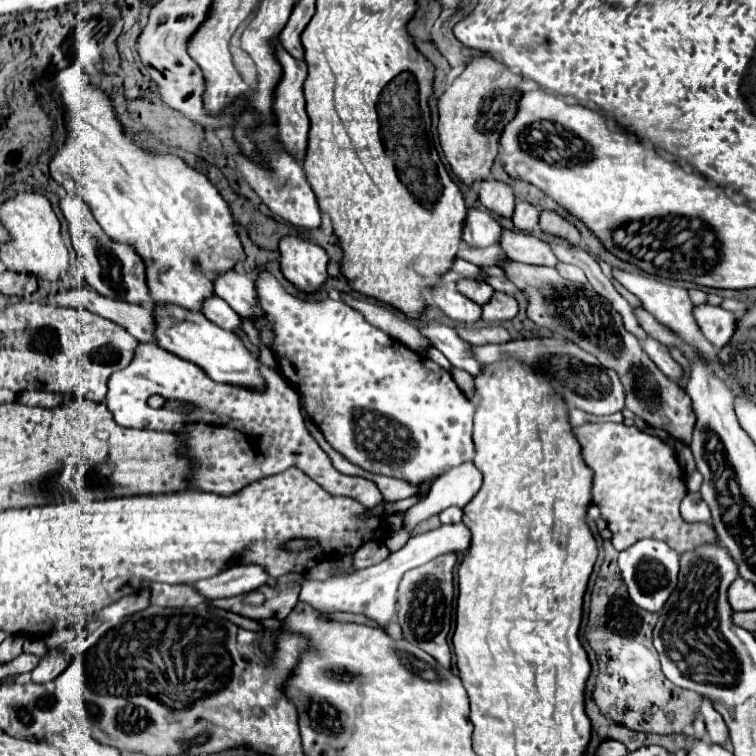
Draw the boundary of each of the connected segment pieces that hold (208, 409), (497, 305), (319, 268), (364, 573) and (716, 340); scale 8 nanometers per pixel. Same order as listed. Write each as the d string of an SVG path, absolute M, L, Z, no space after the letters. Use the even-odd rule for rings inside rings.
M89 287L69 289L69 291L63 291L63 293L57 293L53 297L53 303L75 307L75 309L81 307L81 309L97 313L105 319L111 319L111 321L119 323L121 327L125 327L137 341L141 341L141 345L135 351L135 359L127 365L127 369L121 369L121 371L117 371L109 377L109 383L107 383L109 391L107 391L103 403L111 411L115 423L121 425L121 427L149 429L149 431L163 431L163 433L171 431L171 433L183 435L181 455L191 461L191 477L189 477L191 481L189 483L195 489L211 491L211 493L219 493L219 495L231 495L231 493L237 493L239 489L243 489L245 485L249 485L249 483L253 483L261 477L281 473L281 471L295 465L303 473L307 473L313 481L317 481L331 495L347 495L347 497L355 499L357 503L361 503L363 507L375 507L377 503L381 503L383 495L379 493L379 489L373 481L369 481L365 477L343 475L333 467L329 455L317 445L317 441L307 433L307 429L303 425L303 417L301 417L301 411L299 411L299 393L295 389L291 391L291 387L275 371L261 365L261 371L263 371L263 377L265 377L265 383L267 383L265 393L255 393L255 391L249 391L249 389L215 383L215 381L209 381L207 375L203 375L203 371L199 371L199 367L195 367L193 363L183 363L183 359L179 359L177 355L163 351L159 345L151 345L151 343L157 343L157 337L155 337L157 321L155 321L155 311L151 307L135 307L135 305L129 305L129 303L123 303L123 301L113 301L113 299L95 295L95 291L91 291ZM155 393L159 393L167 401L175 401L177 407L151 409L147 405L147 399Z
M493 293L491 301L483 305L483 319L489 323L499 323L499 321L511 321L517 315L519 307L515 297L505 295L505 293Z
M283 237L279 251L283 277L301 293L317 293L327 279L327 253L299 237Z
M463 523L455 525L441 525L439 529L427 531L423 535L413 535L399 551L393 551L385 561L371 565L367 569L359 569L353 575L345 577L331 577L325 581L311 581L305 579L301 583L301 593L299 599L311 603L315 609L321 613L335 613L335 611L349 611L349 613L361 613L369 619L373 619L379 627L385 627L387 623L393 621L397 613L397 585L403 577L405 571L415 569L443 553L453 553L453 551L467 551L471 541L471 533Z
M709 303L695 307L695 321L699 323L703 335L717 349L723 349L737 331L737 315L723 307L713 307Z

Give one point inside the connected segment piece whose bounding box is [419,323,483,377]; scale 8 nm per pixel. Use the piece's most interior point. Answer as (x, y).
(460, 353)

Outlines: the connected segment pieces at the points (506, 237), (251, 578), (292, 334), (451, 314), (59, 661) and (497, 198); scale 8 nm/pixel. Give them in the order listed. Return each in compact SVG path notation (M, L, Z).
M503 231L503 239L499 245L507 253L507 257L517 263L547 265L547 267L555 267L559 263L559 259L551 251L551 247L545 241L541 241L529 233Z
M235 565L217 577L193 583L193 587L207 599L219 599L253 591L265 581L267 571L261 565Z
M267 271L257 279L257 295L265 311L265 321L275 329L273 353L281 373L303 395L305 411L321 429L327 443L347 461L375 475L421 485L437 479L451 467L475 459L471 433L477 401L465 397L449 371L403 347L399 341L367 323L363 315L349 305L333 299L299 299L287 293Z
M437 287L431 299L449 319L457 321L459 325L471 325L481 319L481 307L477 303L471 303L467 297L459 295L459 291Z
M49 651L47 655L41 657L41 663L33 669L33 681L35 683L49 683L53 681L67 665L71 663L71 655L69 653L57 653L57 651Z
M483 181L481 191L479 191L479 201L493 213L511 219L513 209L515 209L515 197L513 189L505 183L499 181Z

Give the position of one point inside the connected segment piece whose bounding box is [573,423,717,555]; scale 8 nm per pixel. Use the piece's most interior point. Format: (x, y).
(638, 483)

